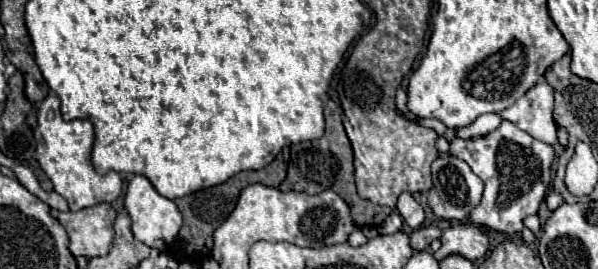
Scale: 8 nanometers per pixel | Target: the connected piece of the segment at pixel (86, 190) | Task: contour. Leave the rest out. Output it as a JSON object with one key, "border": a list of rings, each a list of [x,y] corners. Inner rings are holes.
{"border":[[[51,92],[39,108],[37,126],[34,130],[36,140],[35,156],[41,170],[49,176],[49,180],[55,186],[55,192],[59,192],[73,212],[97,206],[101,202],[113,202],[123,188],[121,176],[117,172],[109,172],[105,176],[97,174],[91,164],[91,148],[93,148],[93,124],[89,120],[71,120],[65,122],[59,112],[59,100]]]}

